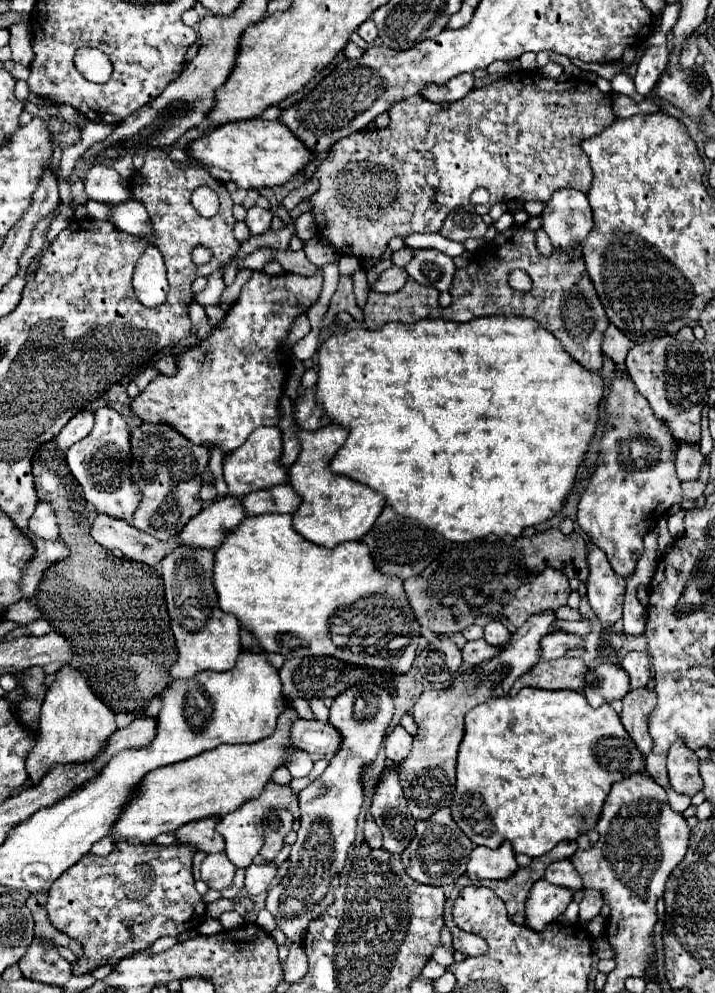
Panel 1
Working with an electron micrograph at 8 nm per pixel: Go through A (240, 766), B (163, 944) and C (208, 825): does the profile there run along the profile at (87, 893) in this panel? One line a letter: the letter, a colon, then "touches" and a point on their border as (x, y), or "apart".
A: touches (134, 843)
B: touches (161, 937)
C: touches (189, 843)

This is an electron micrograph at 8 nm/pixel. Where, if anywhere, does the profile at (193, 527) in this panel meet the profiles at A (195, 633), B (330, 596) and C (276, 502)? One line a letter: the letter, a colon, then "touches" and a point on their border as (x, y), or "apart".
A: touches (193, 547)
B: touches (227, 530)
C: touches (241, 507)

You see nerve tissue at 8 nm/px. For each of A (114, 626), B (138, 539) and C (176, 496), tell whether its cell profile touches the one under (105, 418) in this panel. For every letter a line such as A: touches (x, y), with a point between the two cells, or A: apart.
A: touches (76, 480)
B: touches (113, 517)
C: touches (131, 474)

